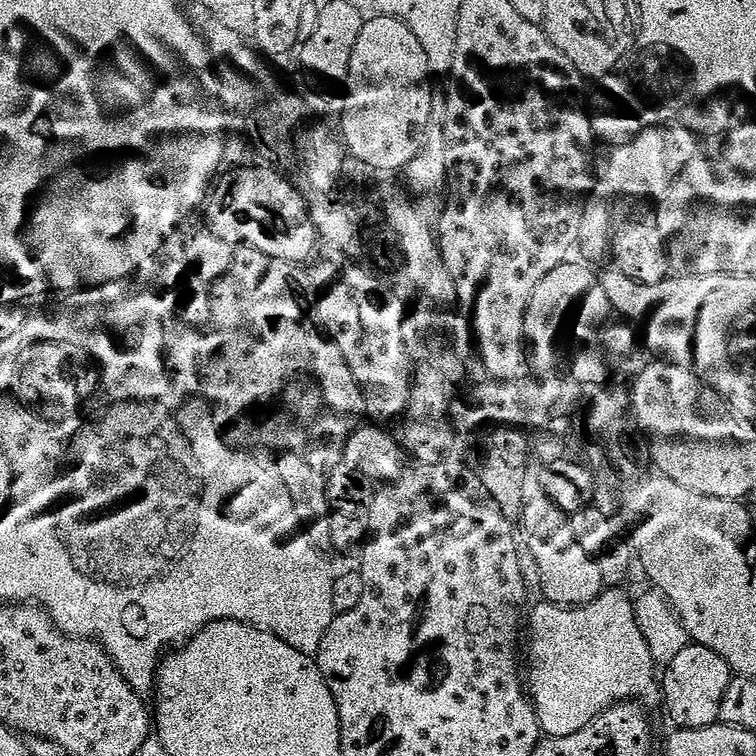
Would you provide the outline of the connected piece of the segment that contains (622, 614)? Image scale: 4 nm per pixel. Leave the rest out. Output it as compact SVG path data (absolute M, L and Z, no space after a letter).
M609 587L601 591L596 599L589 604L579 606L561 606L559 604L549 604L540 602L540 605L532 612L532 617L526 620L526 640L528 636L528 668L526 664L526 692L532 701L532 706L536 710L536 717L540 724L540 731L547 737L565 737L567 734L577 733L584 729L590 721L605 709L611 708L613 704L623 704L625 702L645 702L652 695L658 692L658 664L652 658L650 646L647 645L646 638L643 637L642 630L638 626L638 618L635 617L633 608L633 597L628 597L624 590L619 587Z

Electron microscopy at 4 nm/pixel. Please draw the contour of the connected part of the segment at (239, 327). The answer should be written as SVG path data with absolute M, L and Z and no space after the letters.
M240 246L236 248L234 262L222 278L211 283L210 318L201 326L180 326L177 332L169 331L166 336L166 367L176 385L185 394L199 394L210 405L212 422L216 425L228 447L237 450L256 450L252 448L277 448L277 453L293 452L298 458L306 458L310 466L319 472L329 473L334 466L344 463L344 451L350 434L361 427L366 416L366 397L358 386L350 366L346 366L346 358L342 358L342 350L320 327L316 319L316 288L312 285L311 275L301 266L281 259L262 254L257 248Z

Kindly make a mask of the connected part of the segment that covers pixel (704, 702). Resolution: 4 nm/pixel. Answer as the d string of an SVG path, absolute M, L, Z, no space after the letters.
M690 642L678 656L663 669L662 696L668 707L668 716L677 729L705 728L717 723L722 710L722 698L726 698L726 686L730 686L734 673L732 667L714 650Z

